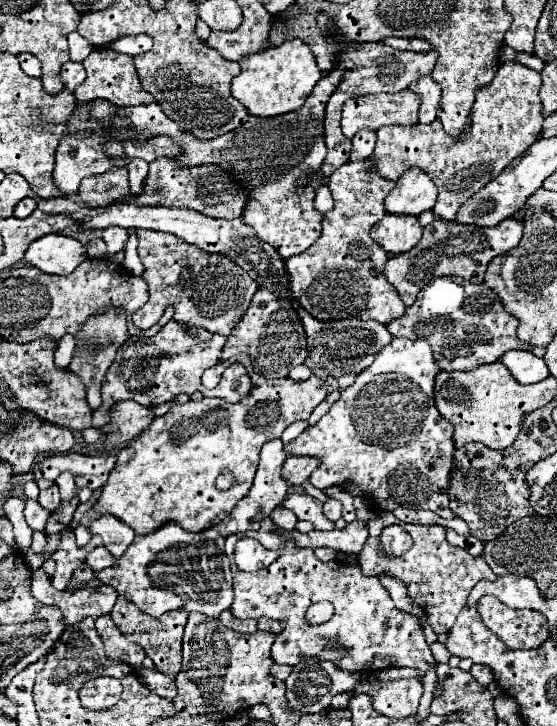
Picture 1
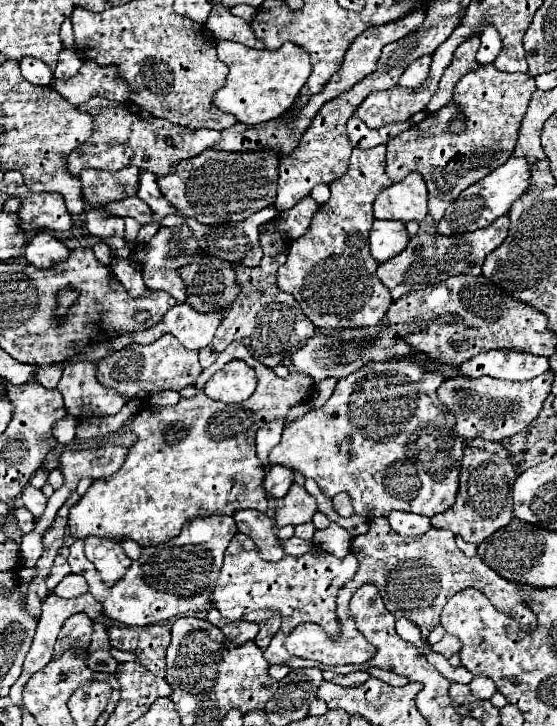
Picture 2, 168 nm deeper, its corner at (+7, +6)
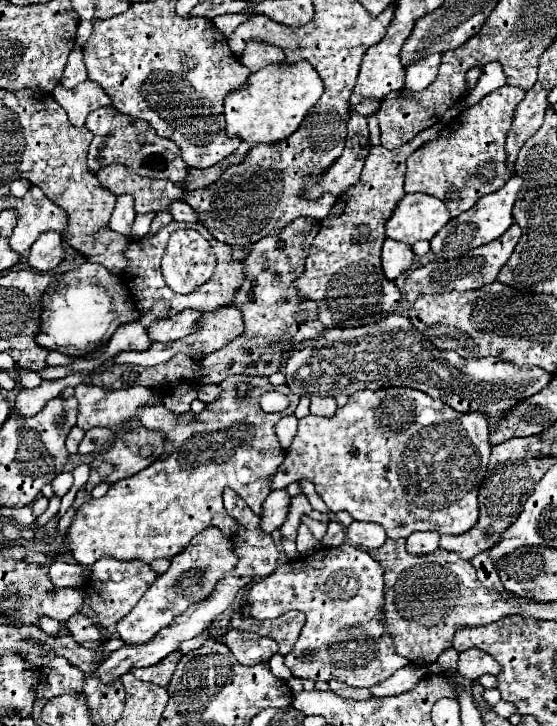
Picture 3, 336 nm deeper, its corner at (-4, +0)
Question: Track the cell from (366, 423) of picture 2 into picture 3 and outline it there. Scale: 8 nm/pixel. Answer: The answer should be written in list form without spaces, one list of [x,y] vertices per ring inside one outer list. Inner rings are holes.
[[[408,387],[356,391],[334,417],[308,415],[298,421],[298,433],[270,489],[286,489],[294,481],[310,479],[330,511],[348,511],[356,521],[378,523],[390,539],[406,539],[416,531],[462,535],[478,523],[478,489],[492,449],[488,435],[490,427],[482,413],[458,413],[422,391]]]

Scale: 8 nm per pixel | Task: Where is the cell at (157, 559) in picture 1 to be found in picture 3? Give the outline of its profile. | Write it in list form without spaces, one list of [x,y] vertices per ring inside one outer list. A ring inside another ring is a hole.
[[[208,527],[198,533],[186,549],[182,549],[174,559],[170,569],[156,579],[156,583],[144,593],[138,605],[118,623],[118,637],[126,645],[142,645],[158,635],[176,615],[186,611],[194,601],[206,599],[218,579],[232,571],[236,565],[236,553],[232,551],[232,539],[224,537],[216,527]]]

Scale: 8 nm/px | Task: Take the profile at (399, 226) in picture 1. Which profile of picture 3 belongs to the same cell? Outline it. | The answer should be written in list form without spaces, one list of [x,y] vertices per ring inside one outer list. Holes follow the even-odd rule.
[[[386,239],[382,247],[382,271],[388,277],[388,281],[396,281],[400,275],[404,275],[414,263],[412,247],[394,239]]]

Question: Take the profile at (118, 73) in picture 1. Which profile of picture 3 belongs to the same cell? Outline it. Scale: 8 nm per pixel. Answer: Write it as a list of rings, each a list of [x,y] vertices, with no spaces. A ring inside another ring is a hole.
[[[90,79],[76,85],[74,89],[64,89],[62,85],[56,85],[52,97],[68,113],[68,119],[74,127],[84,127],[88,113],[110,105],[110,97],[104,93],[104,89]]]

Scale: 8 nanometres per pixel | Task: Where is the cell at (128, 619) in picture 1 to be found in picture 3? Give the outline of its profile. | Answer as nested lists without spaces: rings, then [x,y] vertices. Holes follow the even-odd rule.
[[[174,651],[172,655],[168,655],[164,661],[152,665],[152,667],[146,667],[146,669],[134,669],[132,675],[136,675],[136,679],[140,681],[150,681],[150,683],[156,683],[156,685],[162,685],[166,687],[176,665],[180,661],[180,653]]]

